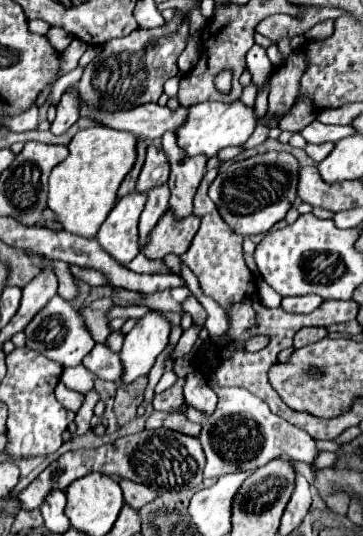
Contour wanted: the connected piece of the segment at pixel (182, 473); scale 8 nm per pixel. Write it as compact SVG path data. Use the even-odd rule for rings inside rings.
M167 429L141 431L137 435L121 437L115 443L109 443L97 449L79 449L79 451L61 455L45 471L41 471L41 475L33 483L29 483L27 489L19 493L19 505L25 511L39 509L45 497L49 495L49 491L53 489L65 491L75 479L81 479L93 471L105 473L111 477L123 477L123 479L153 487L155 491L193 489L203 481L203 467L205 467L205 455L199 439L187 437L177 431L167 431Z

